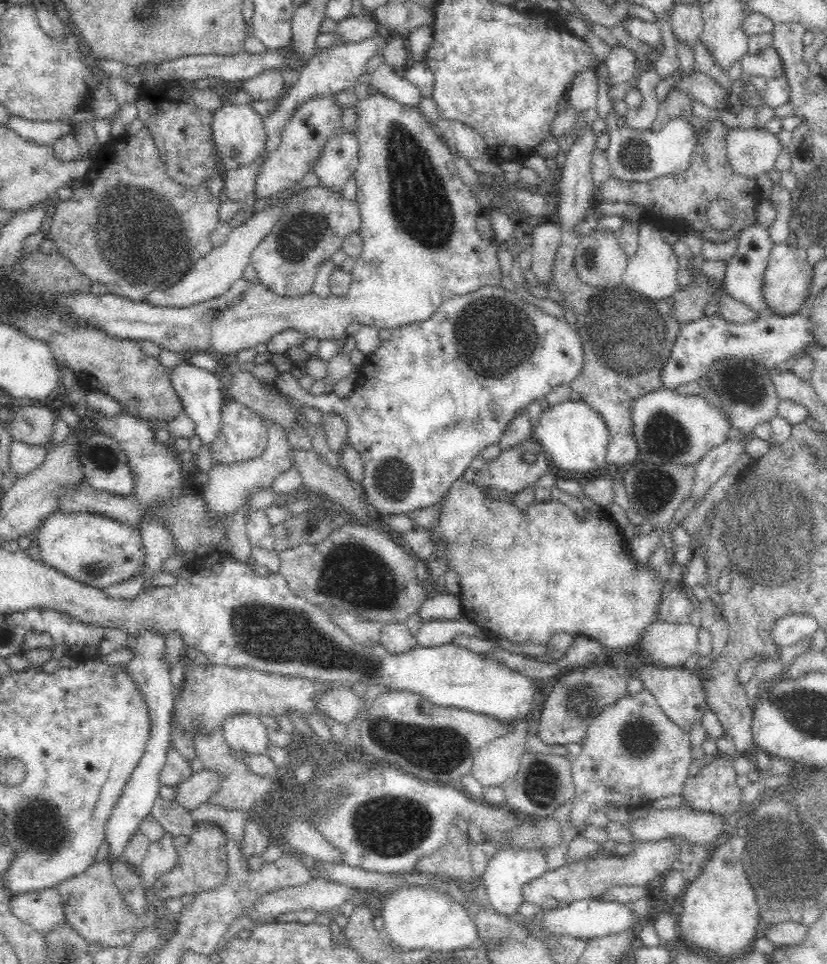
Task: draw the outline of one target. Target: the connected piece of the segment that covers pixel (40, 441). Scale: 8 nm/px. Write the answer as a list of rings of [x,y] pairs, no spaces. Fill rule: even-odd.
[[[44,404],[22,407],[13,415],[11,437],[30,445],[46,446],[50,444],[56,426],[57,414]]]

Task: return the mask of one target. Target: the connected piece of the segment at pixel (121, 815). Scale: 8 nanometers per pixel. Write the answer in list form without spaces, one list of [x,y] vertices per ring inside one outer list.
[[[145,633],[136,638],[136,651],[128,664],[120,664],[126,677],[137,686],[144,699],[150,719],[149,739],[139,765],[133,770],[130,780],[124,787],[120,800],[112,809],[105,828],[108,844],[108,858],[121,858],[130,837],[139,830],[140,821],[151,812],[154,799],[158,796],[160,772],[166,762],[166,754],[171,747],[171,710],[174,702],[174,685],[171,681],[170,668],[161,662],[161,652],[165,645],[163,634]]]

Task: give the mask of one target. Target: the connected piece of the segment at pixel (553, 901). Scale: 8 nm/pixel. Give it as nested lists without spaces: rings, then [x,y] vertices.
[[[670,840],[658,842],[642,842],[623,857],[594,858],[594,860],[578,861],[578,864],[566,865],[559,870],[549,871],[523,889],[526,902],[534,904],[542,910],[561,909],[573,903],[599,899],[611,889],[628,886],[644,886],[650,881],[658,880],[669,870],[678,866],[678,849]]]

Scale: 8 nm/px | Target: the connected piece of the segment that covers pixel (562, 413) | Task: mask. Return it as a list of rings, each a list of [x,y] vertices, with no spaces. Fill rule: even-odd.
[[[573,397],[567,402],[557,403],[556,406],[543,410],[540,420],[534,426],[532,440],[556,468],[588,472],[602,470],[604,467],[610,435],[600,415],[586,402]]]

